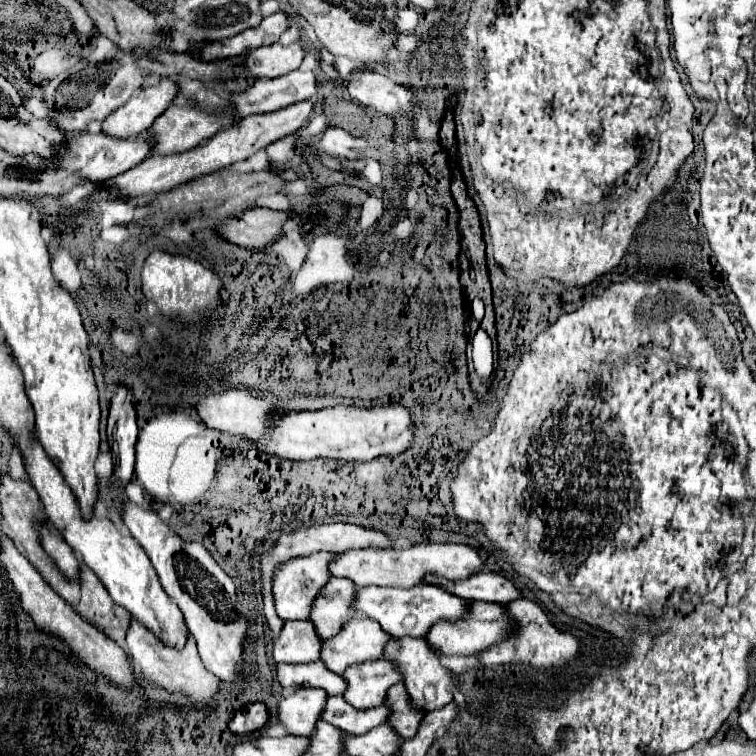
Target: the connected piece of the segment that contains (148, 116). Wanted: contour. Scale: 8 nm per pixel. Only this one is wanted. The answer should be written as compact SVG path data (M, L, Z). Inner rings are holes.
M170 77L146 85L126 105L104 119L104 133L110 133L110 137L136 137L144 133L168 107L174 105L176 95L178 83Z

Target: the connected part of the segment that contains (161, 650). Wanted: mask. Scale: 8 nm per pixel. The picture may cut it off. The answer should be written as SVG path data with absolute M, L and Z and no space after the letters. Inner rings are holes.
M130 617L130 625L126 631L126 651L134 663L134 669L140 671L144 675L144 679L158 683L160 687L164 687L170 693L180 691L180 693L192 695L194 699L210 699L218 691L220 681L210 671L206 671L204 663L198 657L196 641L190 633L188 633L186 645L182 649L178 649L178 647L162 643L158 639L158 635L154 635L148 627L144 627L136 617Z

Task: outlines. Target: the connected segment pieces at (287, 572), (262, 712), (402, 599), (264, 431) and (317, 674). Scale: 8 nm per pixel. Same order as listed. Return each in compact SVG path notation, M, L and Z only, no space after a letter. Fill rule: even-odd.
M312 553L306 557L294 557L284 563L280 563L272 573L272 595L274 595L274 607L276 615L282 621L296 621L306 619L310 615L310 605L314 603L314 595L318 595L318 589L330 579L330 573L326 573L326 561L330 557L336 557L334 553Z
M250 703L232 715L232 719L228 721L228 729L236 735L252 733L252 731L262 729L266 721L268 721L268 711L264 703Z
M430 585L422 587L410 587L410 589L400 589L400 587L358 587L354 593L354 603L352 611L362 613L368 619L374 619L380 623L380 627L390 633L392 637L424 637L428 633L430 625L434 625L440 619L456 621L466 613L466 601L458 601L458 597L452 597L450 593L442 593L442 589L434 589Z
M230 389L208 395L196 403L196 411L208 429L242 437L256 445L258 451L292 461L310 461L316 457L372 461L380 455L398 455L412 443L410 413L402 405L384 405L372 409L332 407L322 411L284 409L272 401L252 397L248 391Z
M314 661L314 663L306 663L306 665L276 665L276 679L278 683L288 689L288 687L320 687L324 689L328 695L340 695L344 685L342 685L342 677L336 673L330 673L322 661Z

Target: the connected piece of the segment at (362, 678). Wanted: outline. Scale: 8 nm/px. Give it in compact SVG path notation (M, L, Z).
M382 659L350 665L342 673L342 677L346 681L346 691L342 693L342 697L354 709L370 709L382 705L386 689L400 681L398 671Z

